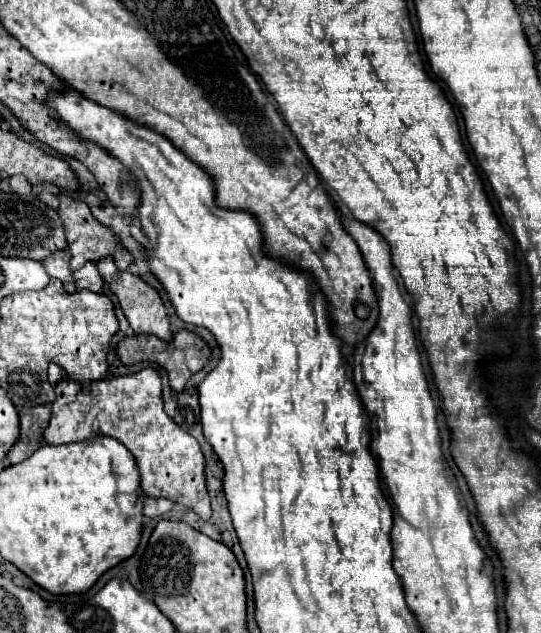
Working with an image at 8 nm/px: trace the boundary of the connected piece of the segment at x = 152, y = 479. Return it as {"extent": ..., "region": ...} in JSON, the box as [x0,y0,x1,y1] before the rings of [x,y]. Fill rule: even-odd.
{"extent":[44,364,212,520],"region":[[[50,364],[48,380],[54,386],[56,402],[52,404],[50,424],[44,430],[46,444],[58,446],[96,436],[112,436],[134,454],[146,496],[182,502],[202,520],[212,516],[204,476],[204,456],[196,438],[186,434],[172,418],[166,416],[162,408],[162,378],[156,370],[146,368],[130,376],[94,382],[90,386],[92,398],[88,398],[88,390],[82,384],[70,380],[58,364]]]}

